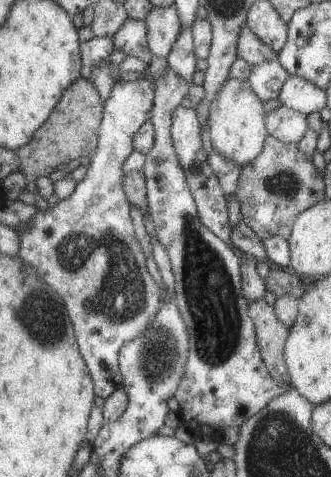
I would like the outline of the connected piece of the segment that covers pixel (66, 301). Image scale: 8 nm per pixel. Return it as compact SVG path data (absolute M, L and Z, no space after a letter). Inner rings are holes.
M138 78L131 82L125 82L121 79L115 80L114 85L111 87L110 95L107 100L102 104L102 119L98 130L98 137L96 142L95 150L91 153L90 162L87 166L86 175L83 180L80 180L65 199L59 199L54 205L48 206L44 210L37 208L35 214L31 216L26 222L24 229L21 232L17 232L20 238L20 247L18 250L18 256L21 257L26 263L29 263L34 268L35 272L39 275L39 278L47 283L60 297L62 304L65 307L66 315L69 317L70 325L74 330L76 338L77 348L79 349L80 355L88 368L90 377L93 383L93 392L95 396L101 398L107 398L117 386L121 384L121 373L118 369L117 357L118 350L132 338L140 335L145 329L148 329L148 324L152 321L154 314L159 306L159 290L157 284L151 279L147 268L145 267L145 258L139 242L135 239L133 233L133 224L129 217L129 204L126 199L124 190L122 189L122 178L123 172L121 172L121 164L131 152L132 147L132 136L134 132L144 123L151 118L152 100L154 99L154 86L151 80L147 78Z

